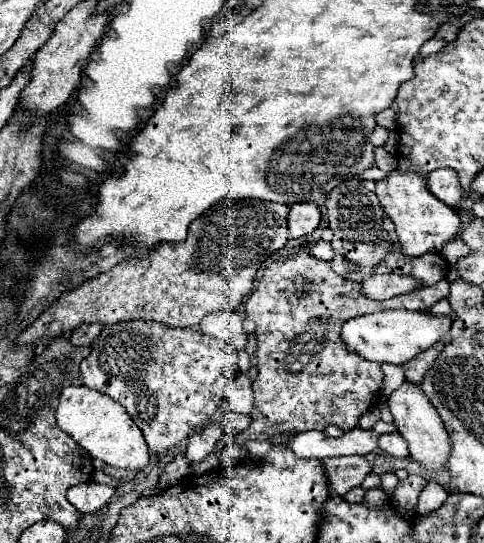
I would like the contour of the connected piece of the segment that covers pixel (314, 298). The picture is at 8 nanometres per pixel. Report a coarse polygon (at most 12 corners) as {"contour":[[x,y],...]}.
{"contour":[[293,253],[245,301],[259,375],[249,429],[355,429],[379,363],[347,349],[345,321],[429,309],[423,291],[375,301],[329,261]]}

